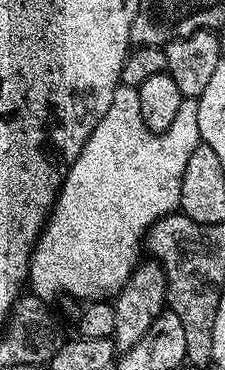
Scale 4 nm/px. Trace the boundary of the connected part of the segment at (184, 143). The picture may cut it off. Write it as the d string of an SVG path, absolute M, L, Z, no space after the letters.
M123 85L117 87L110 109L106 109L102 121L98 121L82 153L78 153L74 165L68 170L56 205L32 249L26 280L31 294L45 301L52 301L63 291L68 297L77 295L83 301L104 301L115 296L138 264L136 259L132 260L132 243L143 244L150 228L179 208L182 173L186 161L190 161L190 153L194 153L198 146L201 141L195 99L185 99L178 109L178 117L174 117L174 125L170 125L164 134L155 135L142 121L139 90Z

